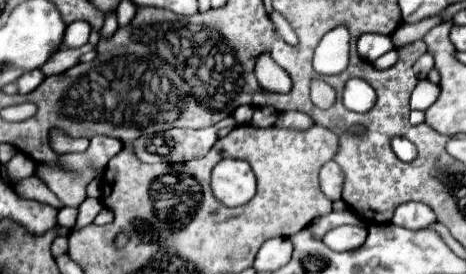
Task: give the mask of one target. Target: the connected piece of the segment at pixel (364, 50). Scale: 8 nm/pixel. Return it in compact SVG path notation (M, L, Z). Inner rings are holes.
M364 33L358 39L358 55L364 61L376 61L380 55L388 53L394 49L394 43L388 35L380 35L380 33Z

